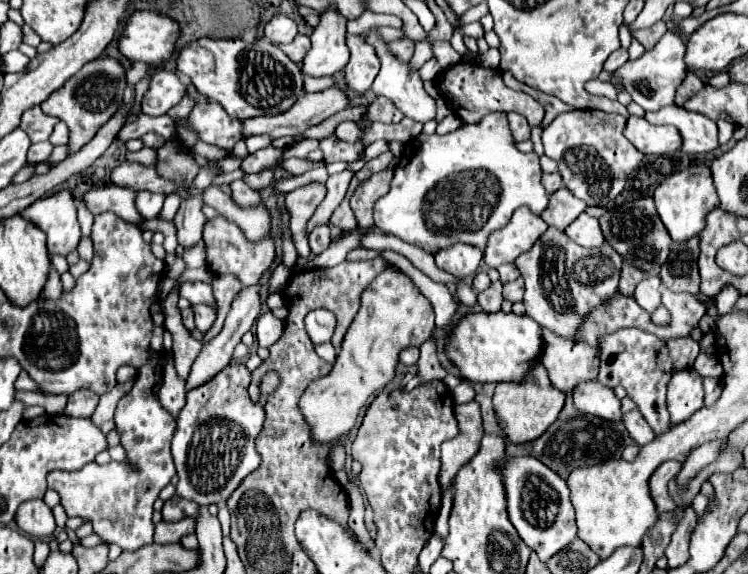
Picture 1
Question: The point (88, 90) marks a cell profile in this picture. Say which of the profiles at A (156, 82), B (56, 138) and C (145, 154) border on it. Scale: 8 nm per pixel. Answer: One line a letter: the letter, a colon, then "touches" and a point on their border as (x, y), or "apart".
A: apart
B: touches (68, 130)
C: apart

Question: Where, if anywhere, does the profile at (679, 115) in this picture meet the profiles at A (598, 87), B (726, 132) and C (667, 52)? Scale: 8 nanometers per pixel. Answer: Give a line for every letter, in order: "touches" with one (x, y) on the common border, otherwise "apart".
A: apart
B: touches (717, 134)
C: touches (659, 109)

